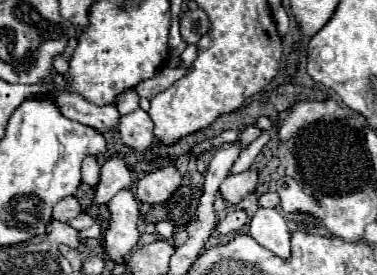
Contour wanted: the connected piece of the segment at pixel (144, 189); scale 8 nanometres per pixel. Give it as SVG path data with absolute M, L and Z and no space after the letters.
M174 164L162 166L150 174L146 174L144 178L138 180L136 184L136 198L140 202L148 202L148 204L160 204L166 202L174 190L180 186L182 176L178 172L178 168Z

